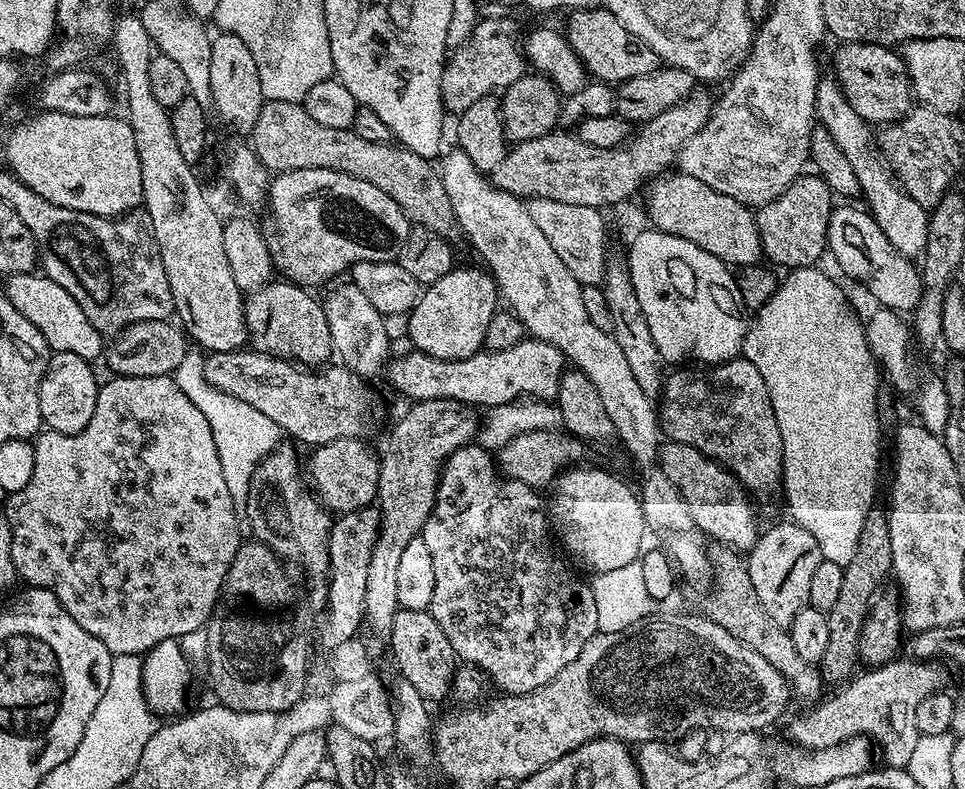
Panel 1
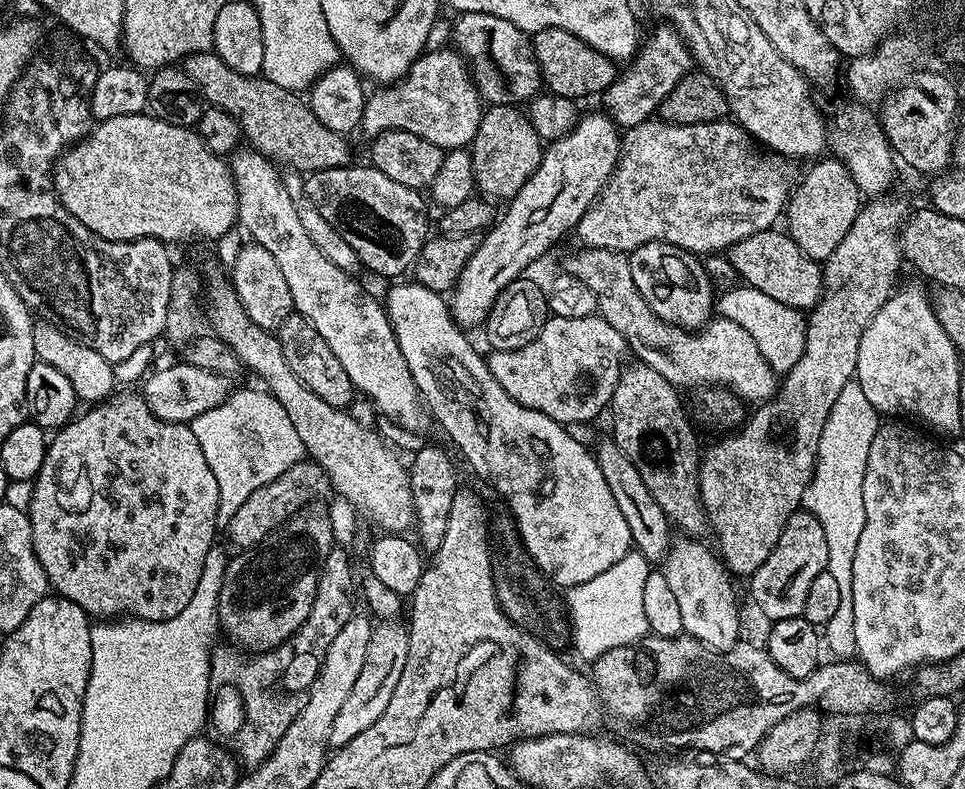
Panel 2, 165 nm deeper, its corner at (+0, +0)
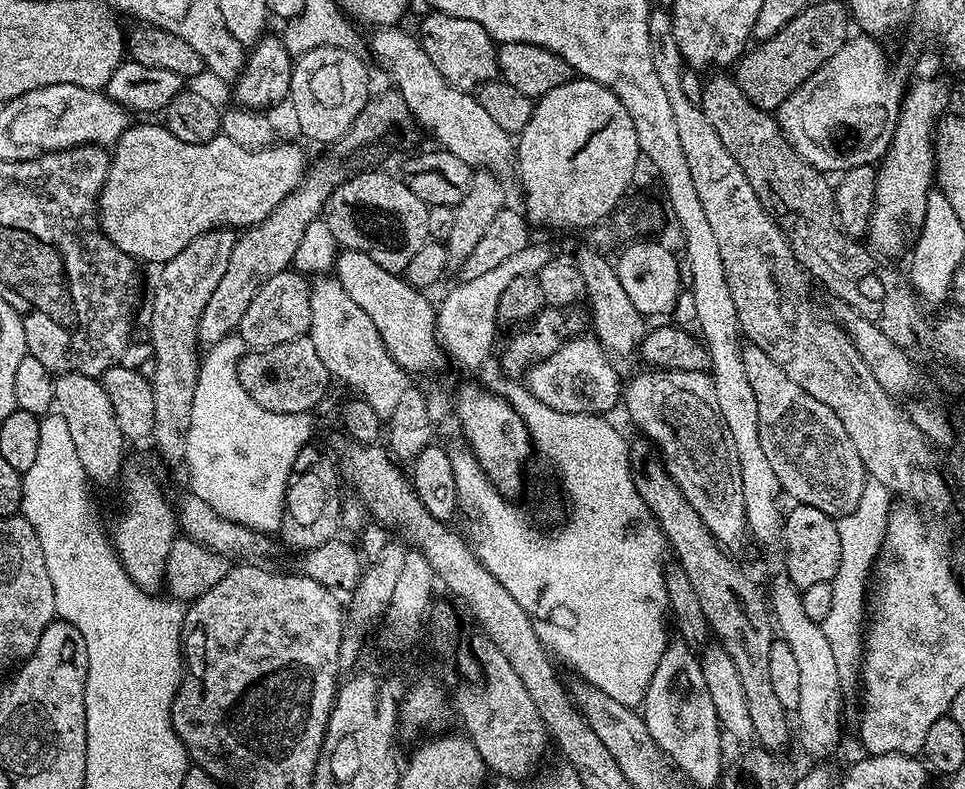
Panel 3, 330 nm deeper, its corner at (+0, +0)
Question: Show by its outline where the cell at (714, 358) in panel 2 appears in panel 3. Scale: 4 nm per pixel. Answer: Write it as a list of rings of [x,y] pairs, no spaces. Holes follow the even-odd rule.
[[[745,343],[742,351],[746,378],[750,378],[754,398],[758,398],[758,438],[762,438],[762,450],[774,474],[778,474],[783,495],[833,518],[851,517],[858,498],[862,498],[866,473],[846,426],[830,406],[793,382],[770,354],[750,343]]]

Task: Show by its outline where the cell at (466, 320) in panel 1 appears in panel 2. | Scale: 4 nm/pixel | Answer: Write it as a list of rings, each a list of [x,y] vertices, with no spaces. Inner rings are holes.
[[[603,111],[581,115],[580,121],[574,126],[572,132],[568,132],[562,138],[551,141],[544,149],[544,157],[534,170],[534,174],[518,190],[518,194],[507,201],[508,208],[497,219],[491,228],[483,233],[482,239],[470,262],[462,270],[456,287],[450,293],[450,307],[452,316],[457,324],[465,330],[479,329],[488,319],[494,302],[510,286],[510,282],[521,279],[524,272],[539,256],[544,256],[567,232],[571,233],[579,224],[580,219],[590,210],[590,206],[596,201],[605,184],[608,182],[612,171],[616,169],[616,163],[620,161],[621,129],[616,127],[612,117]]]

